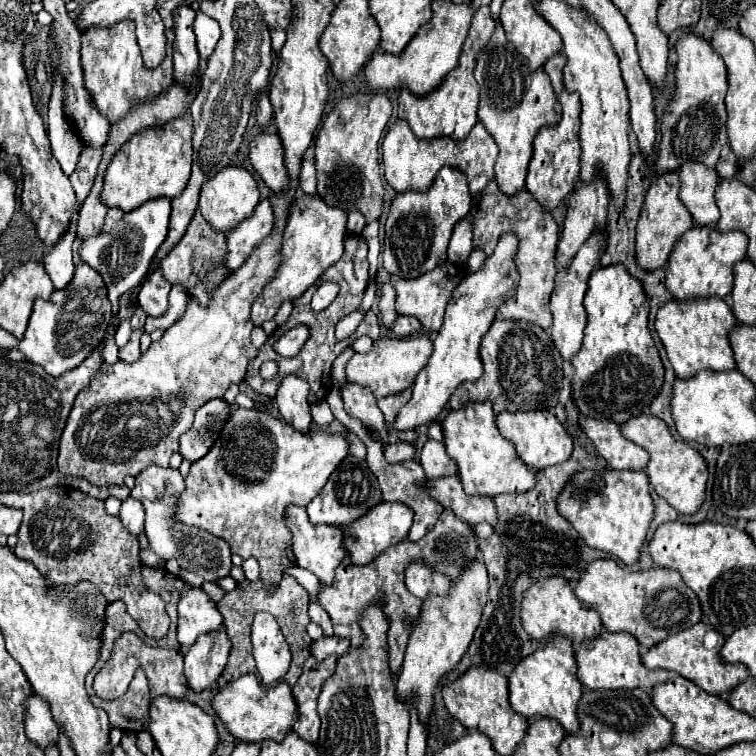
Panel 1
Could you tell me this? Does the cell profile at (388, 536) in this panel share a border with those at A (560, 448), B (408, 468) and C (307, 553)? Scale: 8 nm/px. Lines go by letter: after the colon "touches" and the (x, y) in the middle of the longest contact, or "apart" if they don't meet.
A: apart
B: touches (404, 505)
C: touches (343, 542)

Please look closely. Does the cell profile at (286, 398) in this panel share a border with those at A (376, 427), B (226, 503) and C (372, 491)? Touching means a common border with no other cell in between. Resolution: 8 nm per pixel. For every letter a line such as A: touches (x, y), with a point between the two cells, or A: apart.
A: apart
B: touches (294, 427)
C: apart

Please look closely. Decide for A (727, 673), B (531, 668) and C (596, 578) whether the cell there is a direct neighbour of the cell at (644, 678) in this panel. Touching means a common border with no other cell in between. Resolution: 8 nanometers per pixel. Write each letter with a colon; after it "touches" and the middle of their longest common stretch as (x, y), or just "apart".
A: touches (654, 669)
B: touches (576, 668)
C: touches (626, 632)

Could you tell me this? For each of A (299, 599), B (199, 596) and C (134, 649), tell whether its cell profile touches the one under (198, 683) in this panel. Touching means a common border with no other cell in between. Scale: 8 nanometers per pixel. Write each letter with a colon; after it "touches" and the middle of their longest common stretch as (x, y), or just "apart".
A: touches (229, 650)
B: touches (203, 634)
C: touches (183, 670)

